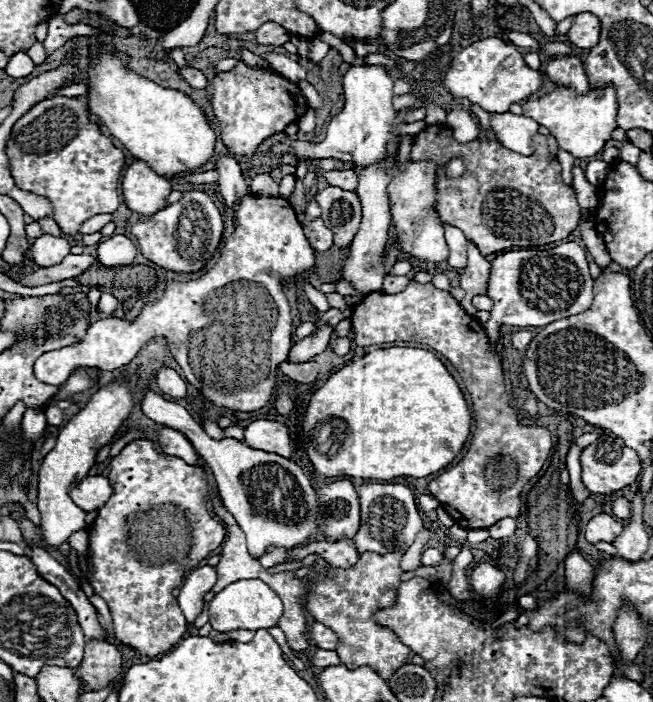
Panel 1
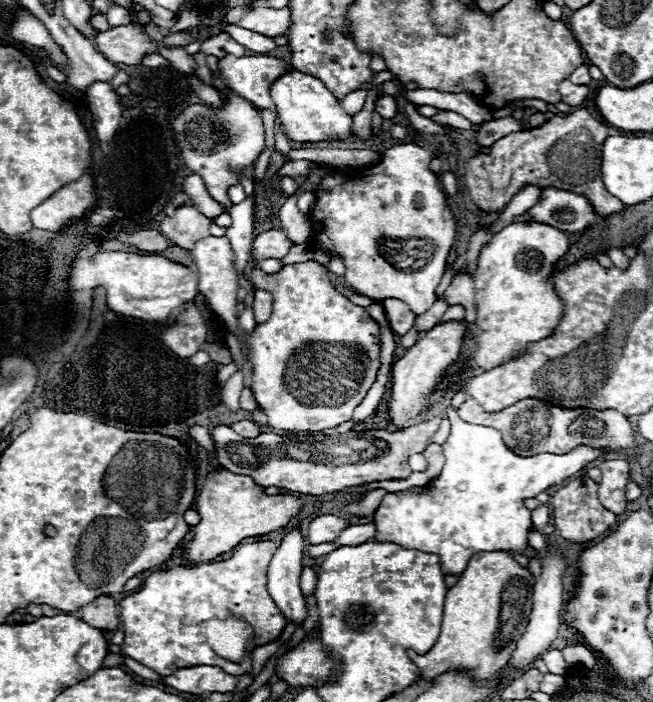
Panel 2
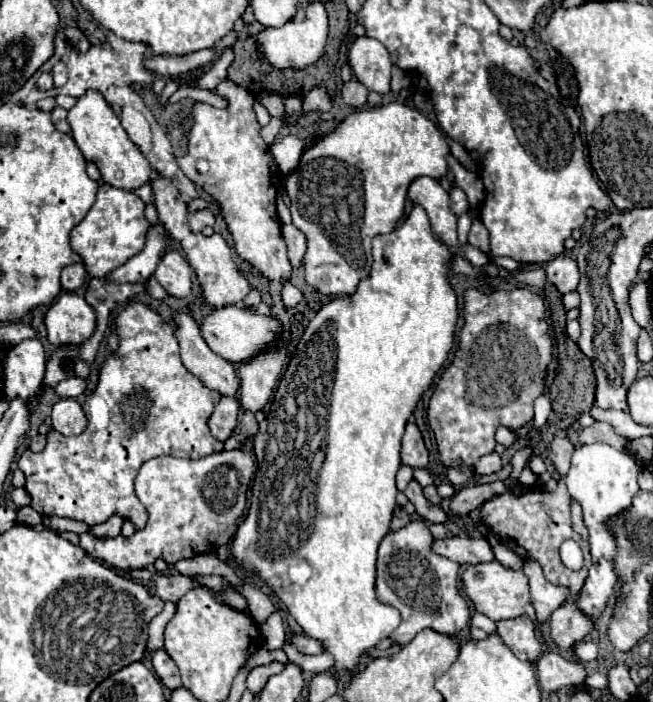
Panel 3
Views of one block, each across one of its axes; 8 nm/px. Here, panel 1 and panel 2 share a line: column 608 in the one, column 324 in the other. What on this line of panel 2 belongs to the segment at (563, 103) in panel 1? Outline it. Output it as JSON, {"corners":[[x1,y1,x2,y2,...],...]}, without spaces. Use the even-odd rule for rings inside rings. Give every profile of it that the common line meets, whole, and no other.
{"corners":[[288,70,284,76,280,76,280,80,276,80,276,84,272,84,272,100,280,114,284,134,294,142,320,142,332,140,332,136,346,140,352,134,352,118,326,90,324,82,310,74]]}

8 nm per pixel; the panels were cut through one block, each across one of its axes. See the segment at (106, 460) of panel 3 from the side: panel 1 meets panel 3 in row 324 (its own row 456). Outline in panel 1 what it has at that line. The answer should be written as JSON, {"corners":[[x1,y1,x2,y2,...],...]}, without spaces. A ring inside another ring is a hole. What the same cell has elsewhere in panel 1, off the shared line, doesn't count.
{"corners":[[134,440,130,444,124,446,124,450,112,458,110,462,110,482,112,482,112,496,110,500,98,510,98,516,94,520,94,524,90,526,88,534,90,534,90,546,88,546,88,562,90,562,90,584,94,588,94,592,106,600,108,608,110,608,110,614,112,614,112,624,114,624,114,636,120,644,124,646,130,646,130,648,136,648,140,654,144,656,156,656,156,654,162,654,166,650,170,650,174,644,178,644,186,632,186,618,182,616,182,610,178,608,176,604,176,598,172,596,174,588,180,588,184,584,184,576,186,572,194,570,204,558,210,556,212,550,216,550,224,538,226,538,226,526,214,516,212,512,212,506,210,506,210,484,206,480,206,472,200,470,200,466,190,466,186,464,184,460,176,458,176,456,168,456,164,452,160,452,160,448,152,442,152,440]]}

